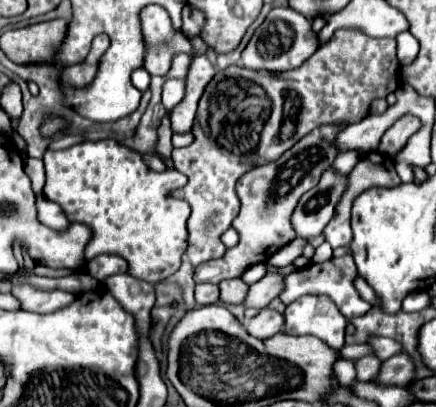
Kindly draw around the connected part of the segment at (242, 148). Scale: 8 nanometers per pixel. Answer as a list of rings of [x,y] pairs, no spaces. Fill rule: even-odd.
[[[348,28],[336,30],[334,36],[308,58],[308,62],[304,62],[292,72],[286,72],[290,74],[290,78],[266,70],[248,70],[236,64],[228,66],[220,74],[216,72],[216,76],[206,86],[198,104],[198,122],[196,122],[198,128],[192,128],[196,142],[172,152],[174,168],[188,176],[188,184],[176,190],[174,194],[178,198],[188,200],[192,208],[188,218],[188,250],[186,250],[190,264],[198,266],[212,258],[224,256],[226,246],[222,244],[220,236],[230,228],[232,220],[238,214],[240,202],[234,184],[244,172],[250,172],[256,166],[278,160],[286,150],[292,148],[292,144],[296,144],[300,138],[312,132],[312,128],[318,124],[336,124],[336,122],[352,124],[356,120],[362,120],[368,114],[368,106],[374,98],[384,98],[386,94],[394,92],[400,86],[398,72],[400,72],[400,64],[396,58],[396,40],[370,38],[358,30],[348,30]],[[272,110],[274,110],[274,124],[268,122],[272,118]],[[262,132],[266,132],[266,150],[262,148],[260,142]]]

